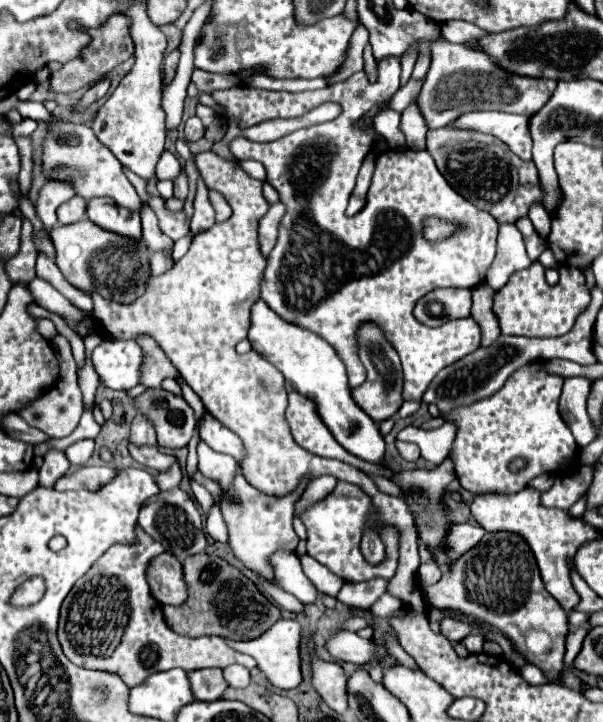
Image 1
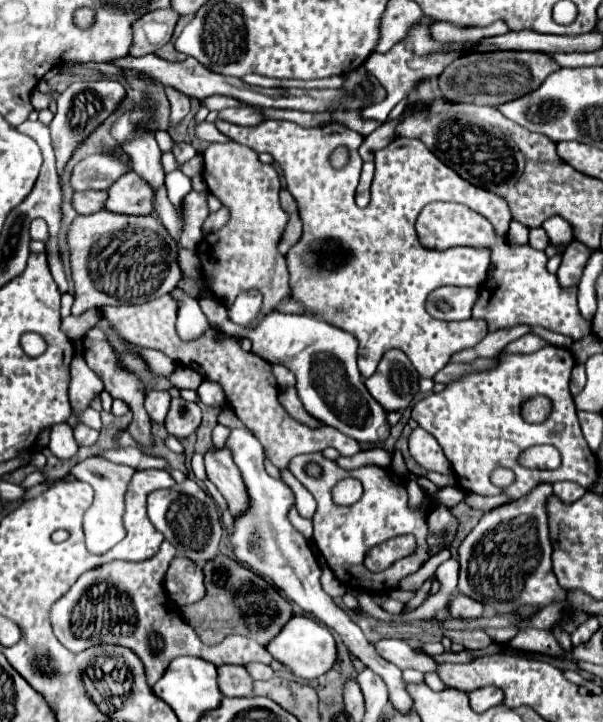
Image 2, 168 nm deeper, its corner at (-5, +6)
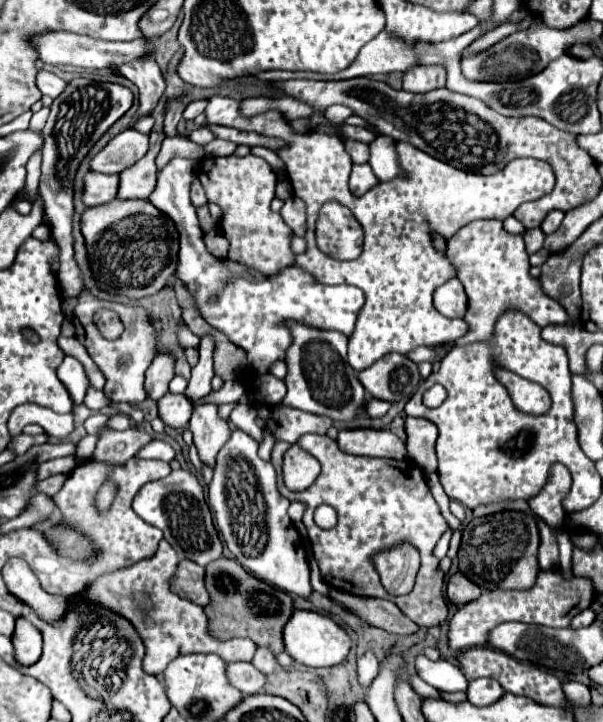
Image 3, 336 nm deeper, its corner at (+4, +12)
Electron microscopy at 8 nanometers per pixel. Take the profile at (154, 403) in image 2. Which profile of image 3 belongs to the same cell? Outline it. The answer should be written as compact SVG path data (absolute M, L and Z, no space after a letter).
M160 352L146 370L146 390L152 400L158 400L166 394L168 384L174 378L174 366L176 358L170 352Z

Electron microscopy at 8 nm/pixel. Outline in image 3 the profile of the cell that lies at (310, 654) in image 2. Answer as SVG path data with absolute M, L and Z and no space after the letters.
M296 610L284 628L284 644L286 644L286 652L298 664L328 668L328 666L336 666L346 660L346 656L352 648L352 638L330 616L312 612L312 610Z

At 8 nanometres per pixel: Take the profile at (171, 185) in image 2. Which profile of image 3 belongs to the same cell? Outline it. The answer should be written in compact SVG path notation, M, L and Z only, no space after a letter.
M174 156L160 172L158 172L158 184L156 190L150 194L150 202L160 210L166 212L174 222L176 228L180 232L180 252L178 252L178 268L176 268L176 276L186 284L188 292L192 294L194 302L198 304L198 312L200 316L214 328L226 332L226 336L240 346L246 354L248 354L248 368L254 376L262 376L268 374L270 366L278 360L286 358L286 350L292 344L292 334L286 328L288 320L294 320L298 324L306 324L310 328L316 330L336 330L342 332L344 336L352 336L354 332L354 324L358 318L360 308L364 306L364 292L356 286L326 286L314 280L314 276L306 270L302 270L300 266L288 266L284 270L280 270L274 276L264 276L262 272L248 268L248 266L238 266L230 260L222 260L212 256L206 250L204 244L204 234L200 228L200 222L196 218L196 210L190 202L190 184L194 180L196 174L196 162L190 158L182 158L182 156Z

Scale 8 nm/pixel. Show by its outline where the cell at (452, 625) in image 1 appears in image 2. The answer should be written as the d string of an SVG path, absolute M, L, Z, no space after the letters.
M457 594L449 604L449 612L453 618L481 618L483 616L483 604L473 602L471 598L467 598L463 594Z

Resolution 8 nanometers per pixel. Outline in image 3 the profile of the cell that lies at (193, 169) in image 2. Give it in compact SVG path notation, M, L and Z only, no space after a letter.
M128 128L120 132L116 138L112 138L106 144L106 148L100 154L96 154L90 166L96 172L116 174L136 164L146 152L148 152L148 134Z

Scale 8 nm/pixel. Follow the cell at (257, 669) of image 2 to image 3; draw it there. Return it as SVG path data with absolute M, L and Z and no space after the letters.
M260 646L258 650L256 650L256 656L254 656L254 660L252 660L252 664L260 670L260 672L266 672L266 674L272 674L274 670L278 670L278 660L276 660L276 656L272 654L272 650L270 648L264 648L264 646Z

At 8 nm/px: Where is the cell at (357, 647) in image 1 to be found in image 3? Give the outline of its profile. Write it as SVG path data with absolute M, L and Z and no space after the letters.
M418 656L416 672L426 684L434 686L436 690L444 690L444 692L466 692L468 690L468 680L464 672L452 662L446 662L446 660L432 662L426 656Z

